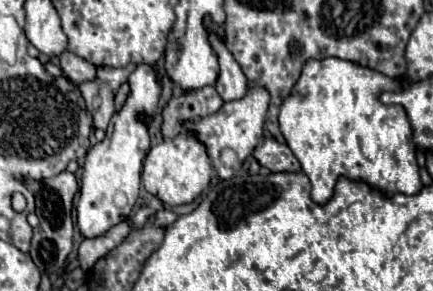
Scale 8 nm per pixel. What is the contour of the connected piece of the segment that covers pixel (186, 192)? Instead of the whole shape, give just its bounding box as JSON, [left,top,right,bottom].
[143,132,213,206]

